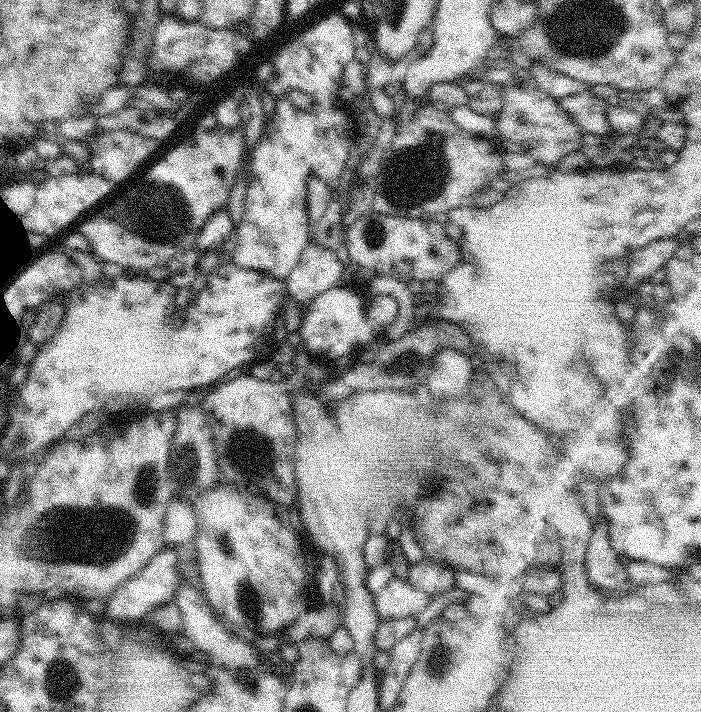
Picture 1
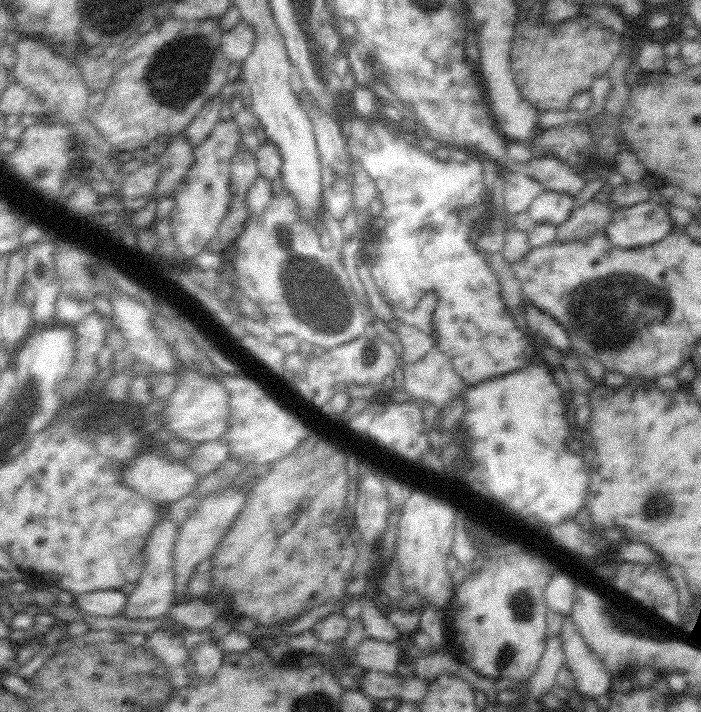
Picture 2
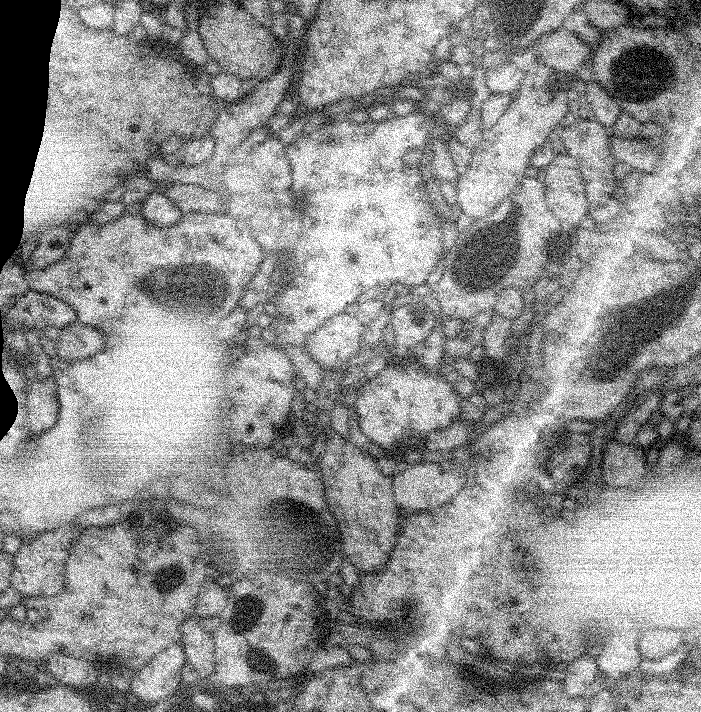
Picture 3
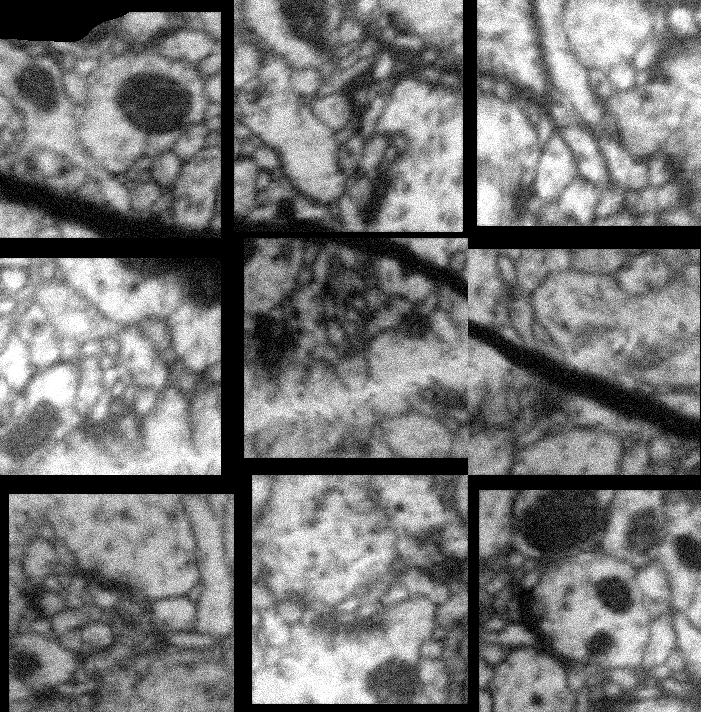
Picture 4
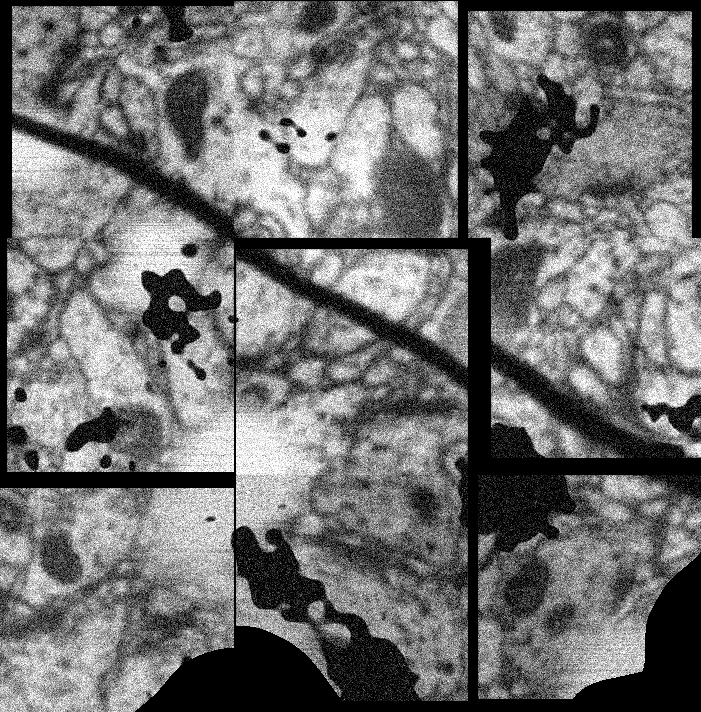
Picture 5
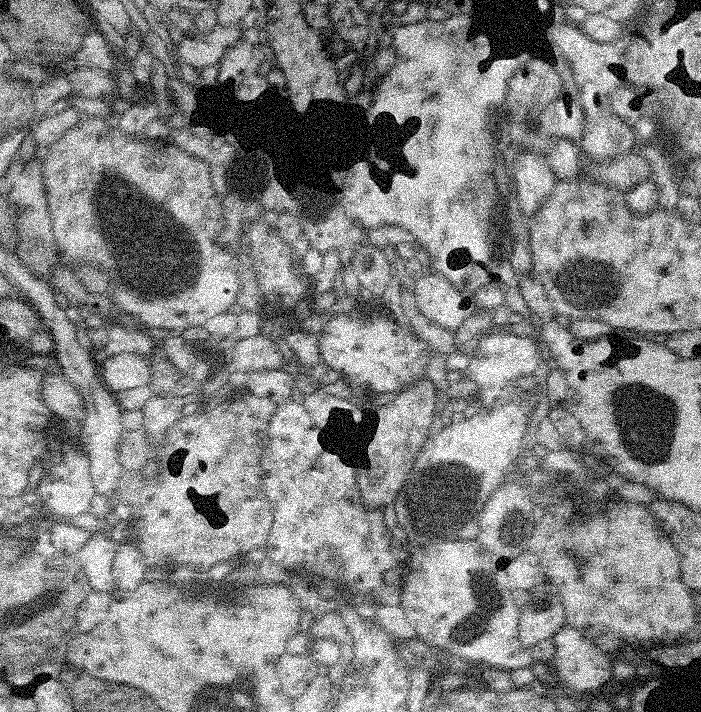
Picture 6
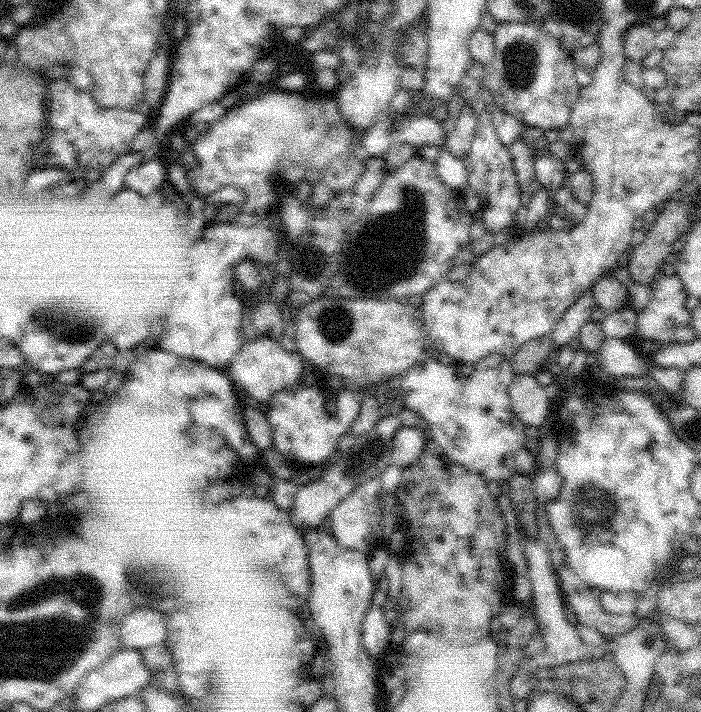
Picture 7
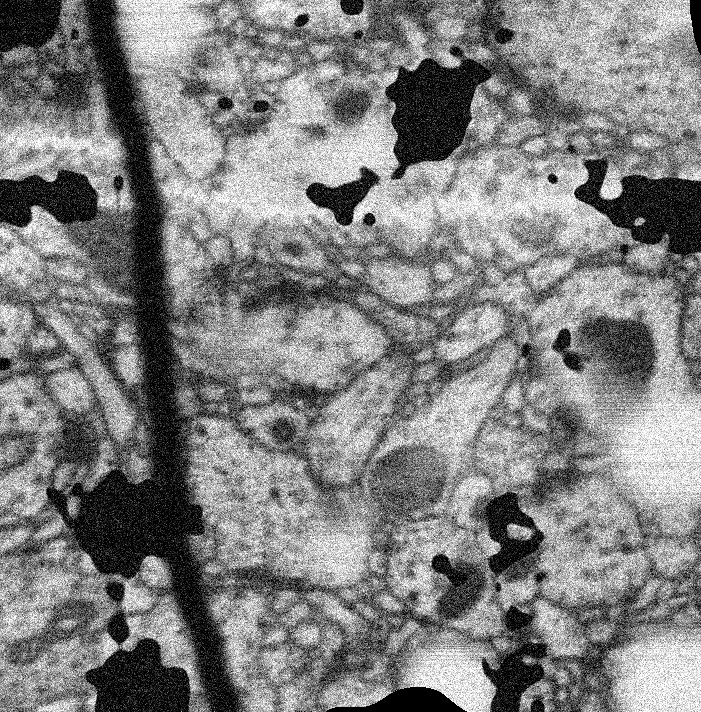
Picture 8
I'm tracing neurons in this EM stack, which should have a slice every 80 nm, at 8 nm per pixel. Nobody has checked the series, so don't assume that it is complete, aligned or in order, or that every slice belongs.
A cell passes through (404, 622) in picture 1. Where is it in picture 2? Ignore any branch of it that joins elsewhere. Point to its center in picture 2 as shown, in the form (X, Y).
(404, 689)

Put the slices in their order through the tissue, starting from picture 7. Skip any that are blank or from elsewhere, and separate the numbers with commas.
7, 1, 2, 4, 3, 6, 8, 5

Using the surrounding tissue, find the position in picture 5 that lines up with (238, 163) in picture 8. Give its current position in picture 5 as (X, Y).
(270, 147)

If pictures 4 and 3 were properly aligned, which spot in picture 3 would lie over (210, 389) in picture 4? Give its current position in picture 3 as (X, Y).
(580, 433)

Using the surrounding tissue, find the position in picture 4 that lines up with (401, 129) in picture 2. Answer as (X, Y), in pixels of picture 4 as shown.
(432, 71)

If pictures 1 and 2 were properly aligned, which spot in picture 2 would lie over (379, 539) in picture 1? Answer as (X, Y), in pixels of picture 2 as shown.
(383, 594)

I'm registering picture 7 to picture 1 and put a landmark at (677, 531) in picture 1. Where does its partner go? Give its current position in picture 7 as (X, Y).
(633, 551)

